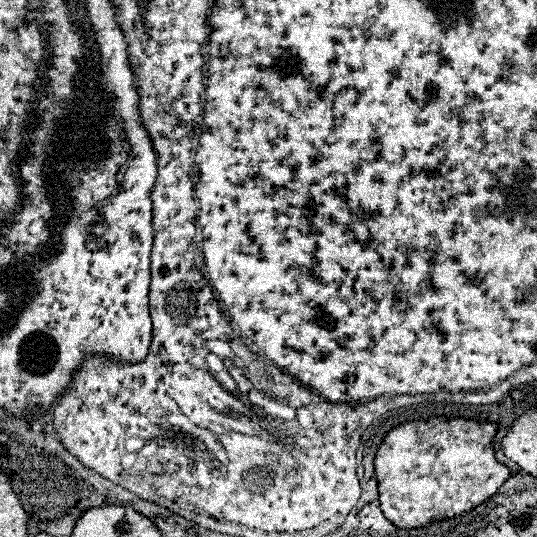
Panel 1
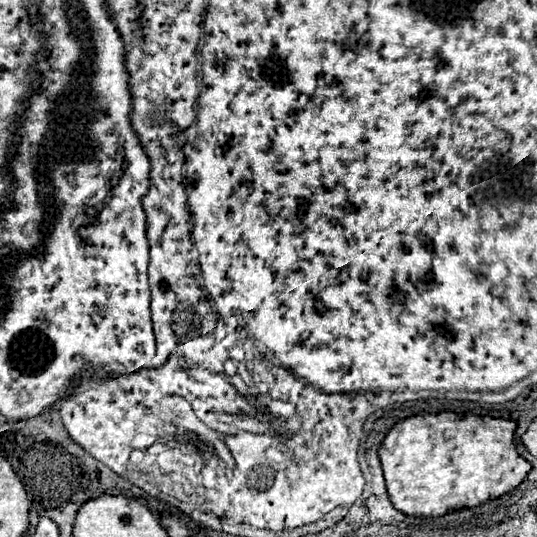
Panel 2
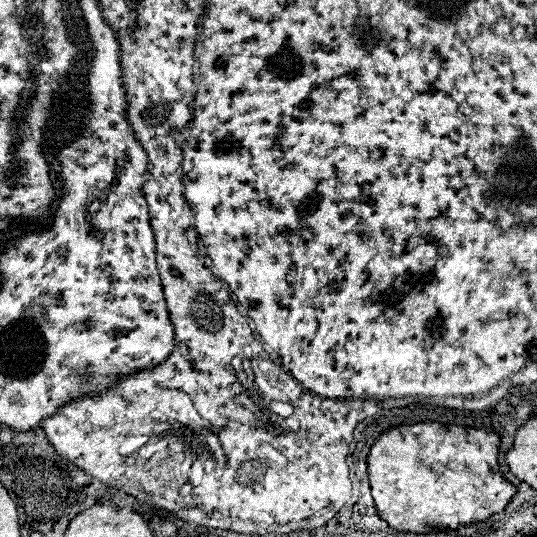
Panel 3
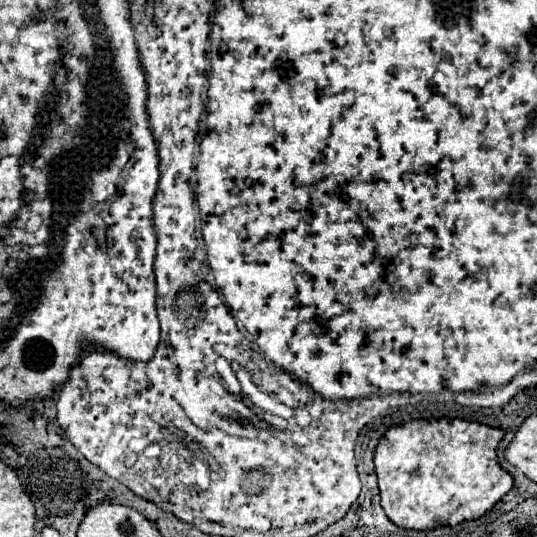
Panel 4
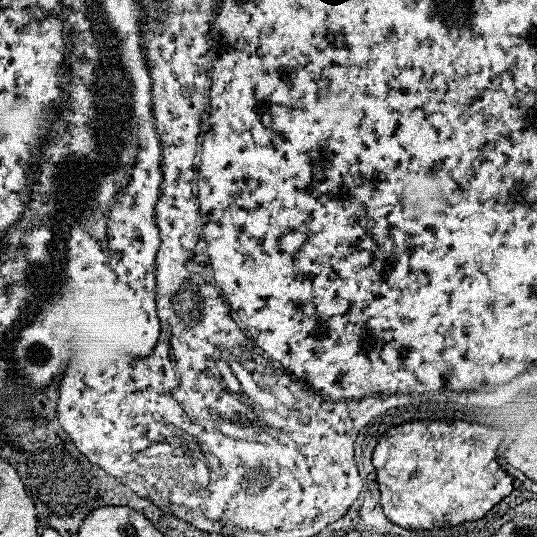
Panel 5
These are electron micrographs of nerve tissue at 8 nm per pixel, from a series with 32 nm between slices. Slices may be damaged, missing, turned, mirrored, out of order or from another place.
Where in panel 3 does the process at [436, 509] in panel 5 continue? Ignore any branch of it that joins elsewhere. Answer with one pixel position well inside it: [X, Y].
[428, 478]

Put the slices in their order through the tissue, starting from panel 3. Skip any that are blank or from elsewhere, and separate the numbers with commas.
3, 2, 1, 4, 5

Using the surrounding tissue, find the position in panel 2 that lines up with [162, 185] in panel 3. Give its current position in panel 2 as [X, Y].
[161, 190]

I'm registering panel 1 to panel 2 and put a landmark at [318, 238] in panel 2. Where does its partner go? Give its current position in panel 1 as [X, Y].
[330, 241]

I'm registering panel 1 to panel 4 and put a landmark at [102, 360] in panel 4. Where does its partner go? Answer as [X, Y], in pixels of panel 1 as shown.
[99, 358]

